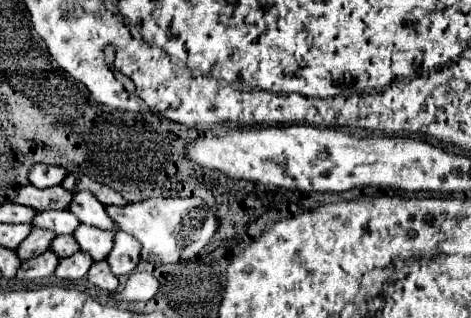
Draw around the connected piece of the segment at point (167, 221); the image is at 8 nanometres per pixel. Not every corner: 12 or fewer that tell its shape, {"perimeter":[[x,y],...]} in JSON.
{"perimeter":[[201,198],[107,206],[157,266],[195,258],[217,230]]}

